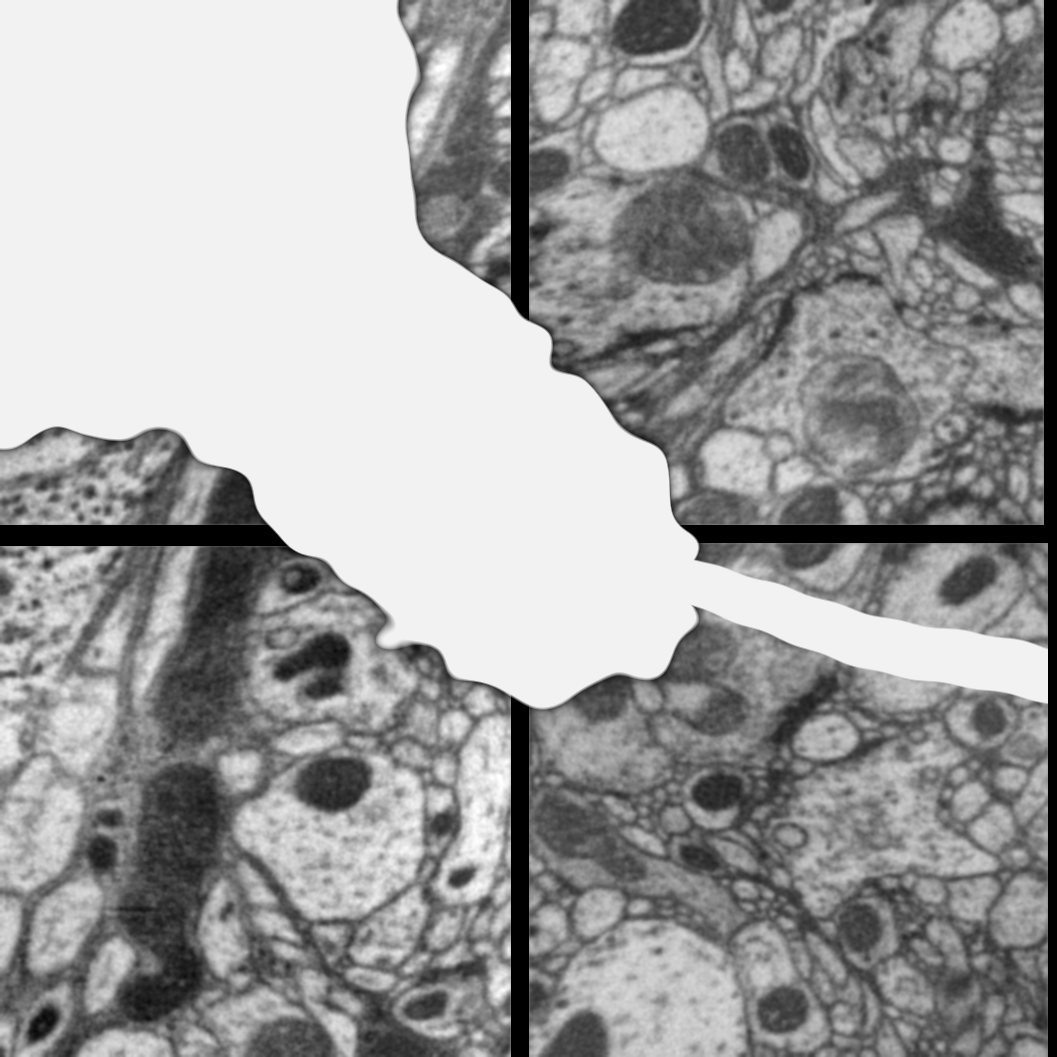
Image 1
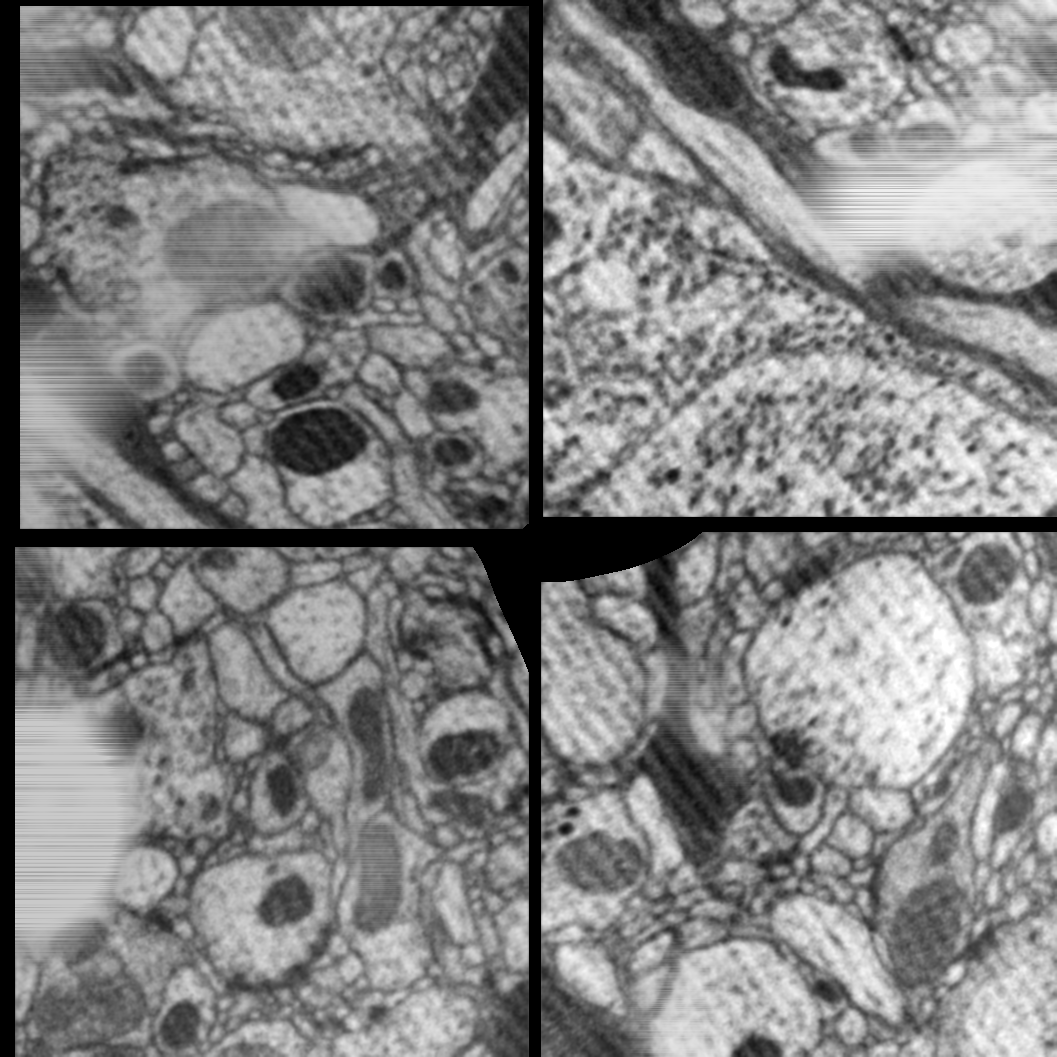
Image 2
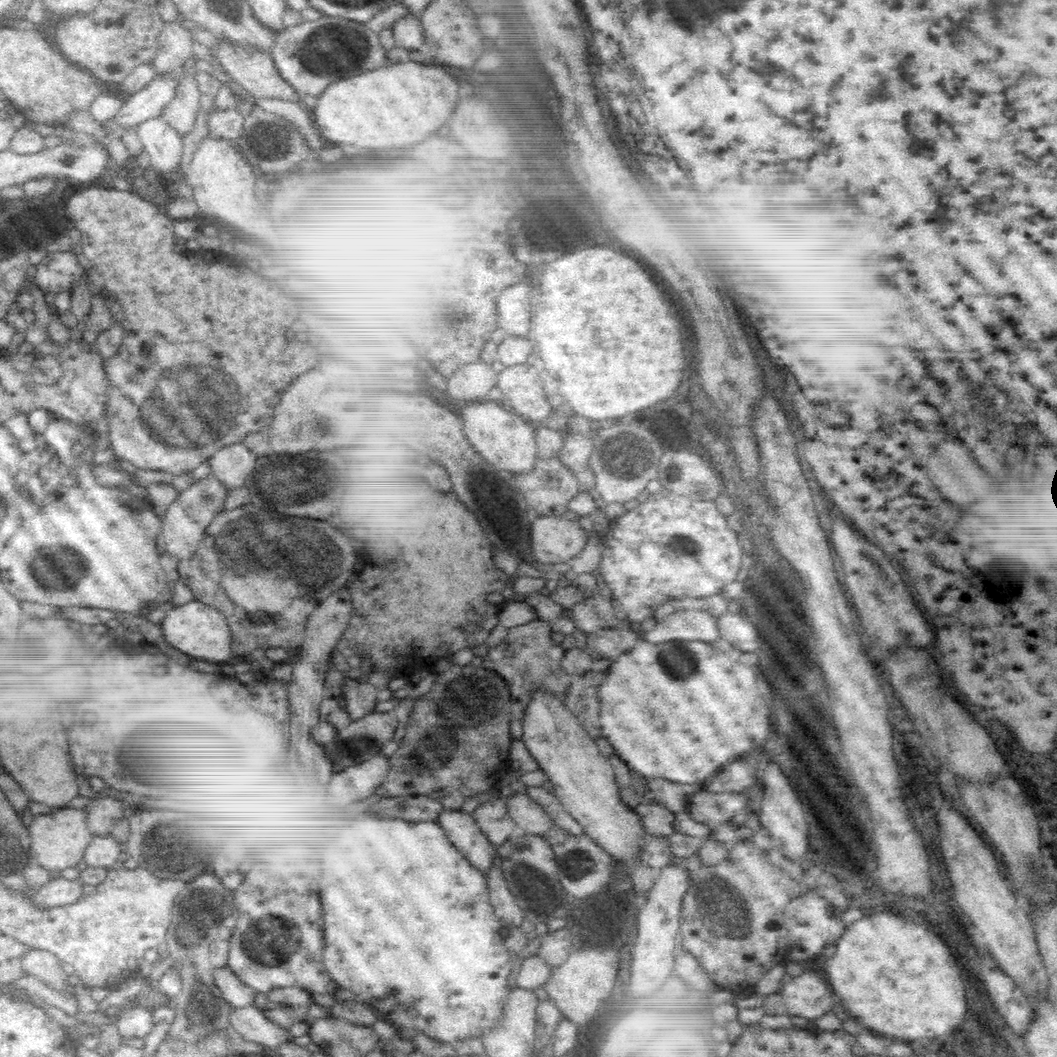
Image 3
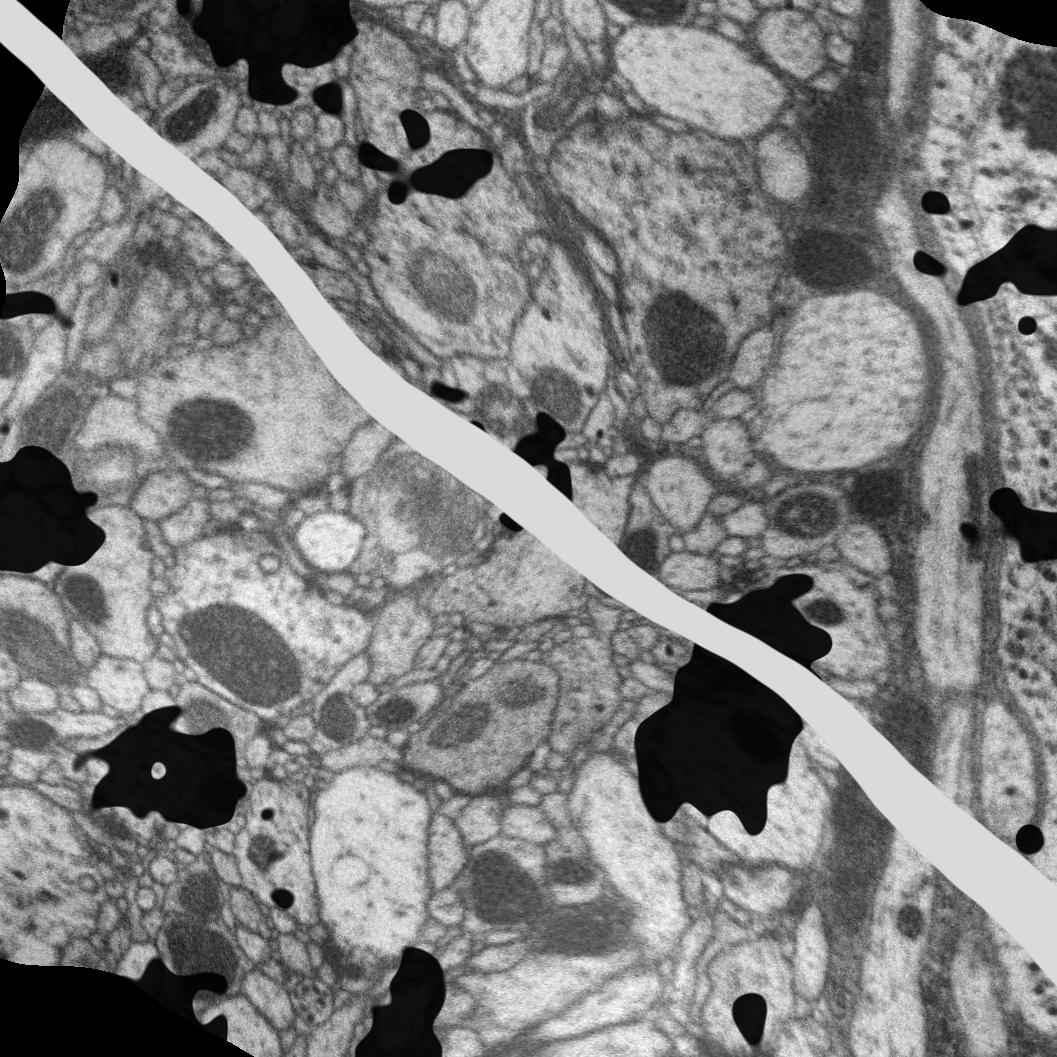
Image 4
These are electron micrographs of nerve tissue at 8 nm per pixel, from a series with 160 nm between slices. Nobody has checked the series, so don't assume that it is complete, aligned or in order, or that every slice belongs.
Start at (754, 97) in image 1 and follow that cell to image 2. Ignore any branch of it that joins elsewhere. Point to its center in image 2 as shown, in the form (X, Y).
(330, 361)

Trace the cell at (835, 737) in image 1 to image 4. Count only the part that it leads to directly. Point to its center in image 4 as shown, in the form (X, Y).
(332, 542)

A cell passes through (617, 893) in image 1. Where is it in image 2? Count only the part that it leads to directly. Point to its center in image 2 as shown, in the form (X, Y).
(883, 810)

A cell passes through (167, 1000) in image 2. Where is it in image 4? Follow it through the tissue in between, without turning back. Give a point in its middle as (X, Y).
(360, 455)

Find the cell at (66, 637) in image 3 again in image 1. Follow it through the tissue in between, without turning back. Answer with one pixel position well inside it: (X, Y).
(982, 724)

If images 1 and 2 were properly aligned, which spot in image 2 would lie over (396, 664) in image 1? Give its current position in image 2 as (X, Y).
(882, 43)

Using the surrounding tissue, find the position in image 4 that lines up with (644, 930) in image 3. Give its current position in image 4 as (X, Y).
(639, 959)

